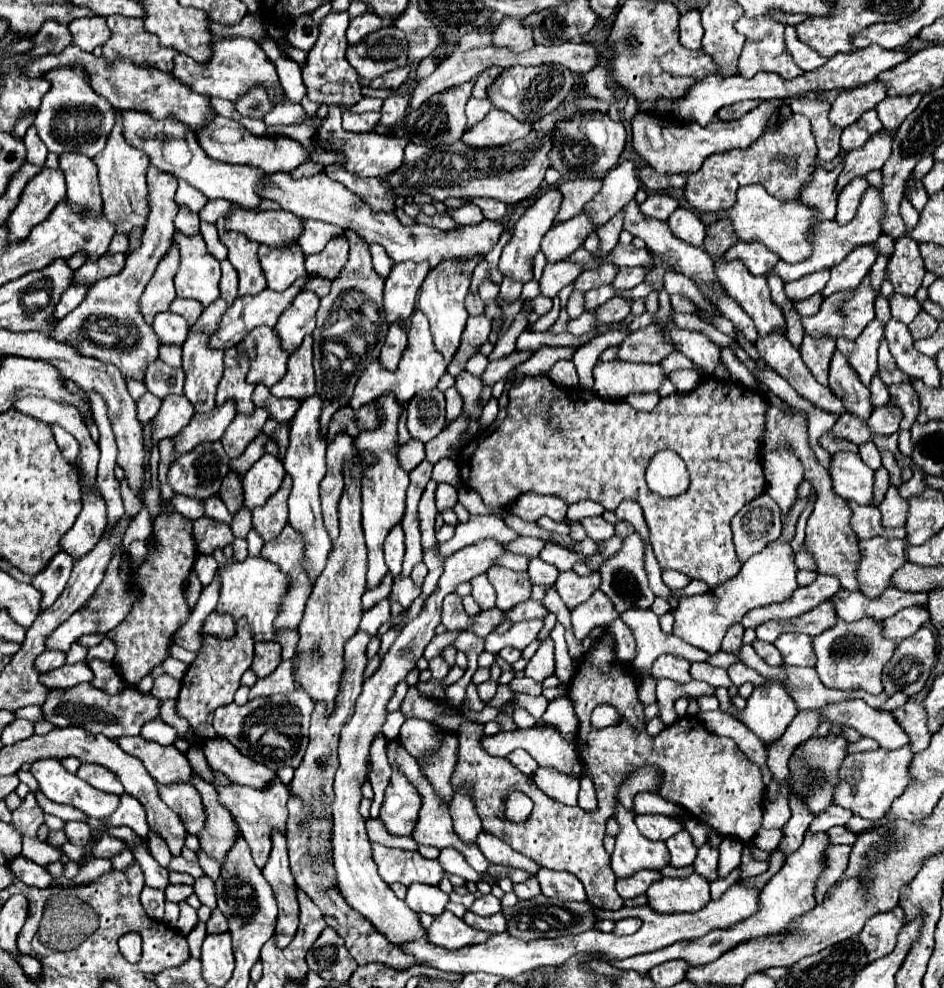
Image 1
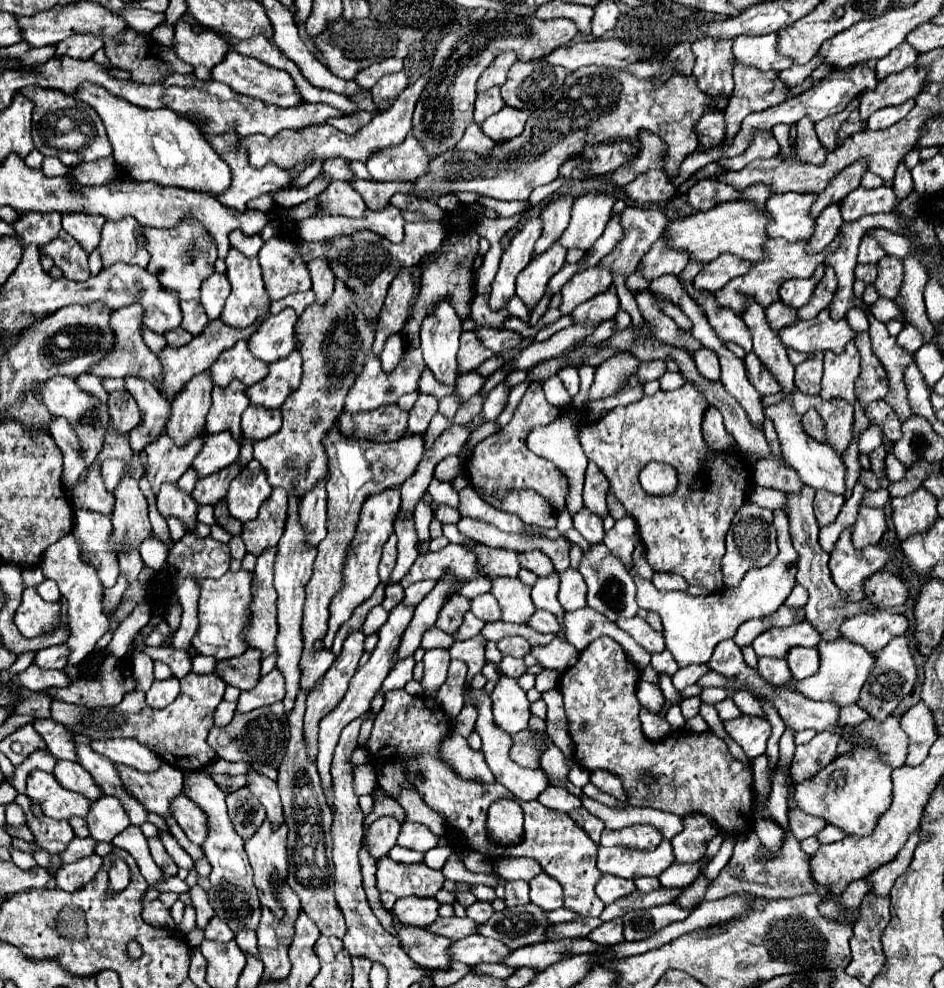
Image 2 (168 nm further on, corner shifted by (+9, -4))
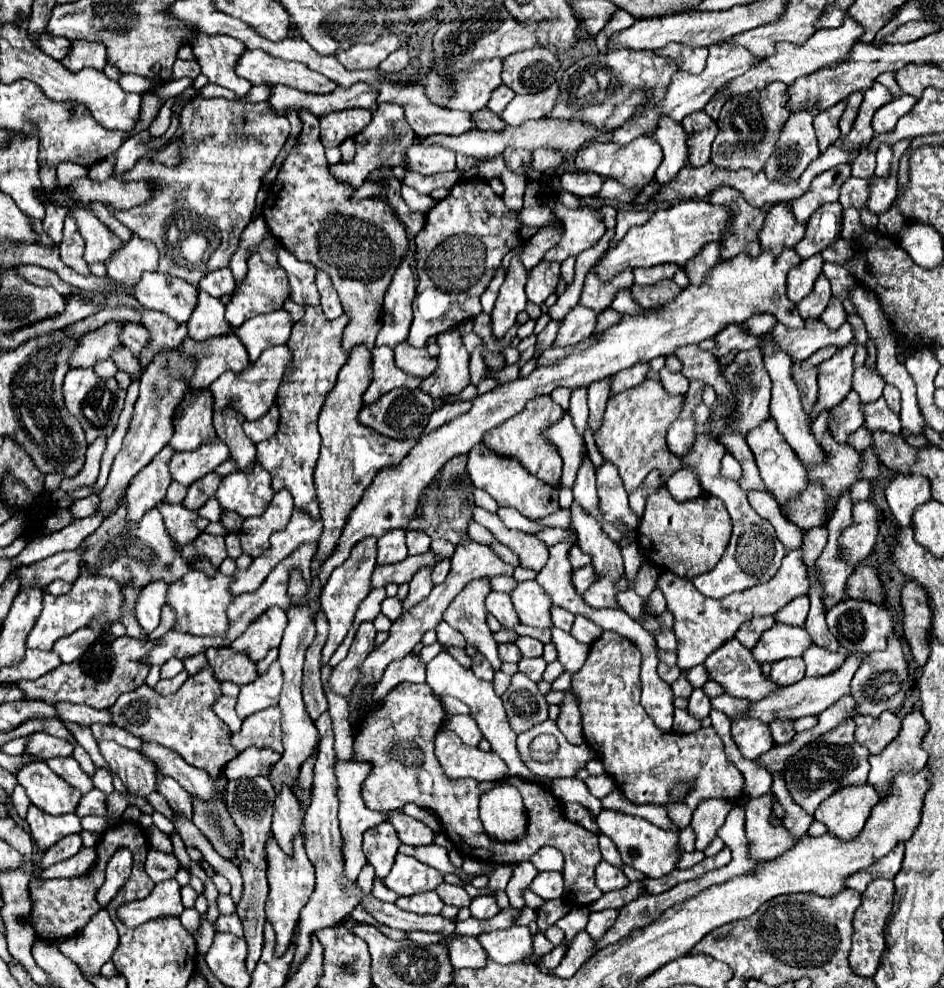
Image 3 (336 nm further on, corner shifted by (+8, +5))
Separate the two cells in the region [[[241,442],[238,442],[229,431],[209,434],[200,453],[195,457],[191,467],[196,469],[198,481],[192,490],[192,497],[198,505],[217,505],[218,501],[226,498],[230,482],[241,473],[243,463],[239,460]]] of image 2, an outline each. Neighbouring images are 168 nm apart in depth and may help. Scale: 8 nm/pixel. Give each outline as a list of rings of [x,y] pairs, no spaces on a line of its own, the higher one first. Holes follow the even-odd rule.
[[[227,430],[212,433],[191,467],[196,469],[197,477],[202,478],[232,465],[239,460],[240,453],[241,442],[238,442],[232,433]]]
[[[236,460],[225,469],[219,469],[216,473],[198,478],[195,488],[192,490],[192,497],[198,505],[217,505],[218,501],[226,498],[230,482],[241,473],[243,463]]]

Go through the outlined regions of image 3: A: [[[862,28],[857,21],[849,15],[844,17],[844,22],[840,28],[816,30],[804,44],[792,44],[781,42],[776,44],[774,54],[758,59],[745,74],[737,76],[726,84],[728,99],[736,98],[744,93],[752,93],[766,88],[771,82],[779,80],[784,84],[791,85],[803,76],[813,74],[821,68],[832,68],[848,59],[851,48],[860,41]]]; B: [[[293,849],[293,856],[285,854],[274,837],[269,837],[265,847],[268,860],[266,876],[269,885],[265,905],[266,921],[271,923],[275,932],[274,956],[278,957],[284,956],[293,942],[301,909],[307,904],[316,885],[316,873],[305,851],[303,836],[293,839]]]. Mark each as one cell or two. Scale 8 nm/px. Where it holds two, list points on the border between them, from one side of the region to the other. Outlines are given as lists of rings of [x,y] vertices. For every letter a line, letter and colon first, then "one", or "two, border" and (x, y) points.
A: one
B: one

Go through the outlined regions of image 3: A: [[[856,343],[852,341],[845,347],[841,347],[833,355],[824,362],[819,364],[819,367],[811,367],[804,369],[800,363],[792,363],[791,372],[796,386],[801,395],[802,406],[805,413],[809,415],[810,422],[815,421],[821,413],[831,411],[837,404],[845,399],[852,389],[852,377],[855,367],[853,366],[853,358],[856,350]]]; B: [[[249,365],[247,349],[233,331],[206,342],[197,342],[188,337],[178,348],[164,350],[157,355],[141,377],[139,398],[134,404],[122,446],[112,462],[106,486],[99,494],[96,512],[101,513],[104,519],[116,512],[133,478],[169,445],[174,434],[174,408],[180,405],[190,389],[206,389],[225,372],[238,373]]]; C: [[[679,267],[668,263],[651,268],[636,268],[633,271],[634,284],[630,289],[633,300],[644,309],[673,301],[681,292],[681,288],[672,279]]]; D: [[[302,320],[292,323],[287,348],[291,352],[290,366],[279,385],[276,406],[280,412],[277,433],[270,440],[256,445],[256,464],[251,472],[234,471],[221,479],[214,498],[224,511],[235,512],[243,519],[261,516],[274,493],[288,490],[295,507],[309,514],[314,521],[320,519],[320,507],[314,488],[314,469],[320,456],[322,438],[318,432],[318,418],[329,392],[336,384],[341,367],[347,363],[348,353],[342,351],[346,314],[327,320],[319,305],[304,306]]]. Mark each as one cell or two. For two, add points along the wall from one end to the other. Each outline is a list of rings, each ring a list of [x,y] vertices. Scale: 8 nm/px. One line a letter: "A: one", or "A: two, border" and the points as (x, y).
A: two, border (818, 367), (818, 390), (809, 415)
B: two, border (178, 348), (194, 363), (194, 369), (187, 379), (187, 385), (190, 388)
C: two, border (671, 279), (663, 279), (647, 286), (634, 283)
D: two, border (256, 464), (258, 463), (270, 475), (270, 487), (274, 492)

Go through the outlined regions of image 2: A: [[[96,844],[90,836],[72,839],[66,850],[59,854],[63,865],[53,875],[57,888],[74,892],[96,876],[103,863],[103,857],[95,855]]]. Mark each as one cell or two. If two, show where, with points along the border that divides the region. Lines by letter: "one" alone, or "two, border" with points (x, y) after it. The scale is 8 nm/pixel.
A: two, border (94, 855), (91, 854), (63, 864)

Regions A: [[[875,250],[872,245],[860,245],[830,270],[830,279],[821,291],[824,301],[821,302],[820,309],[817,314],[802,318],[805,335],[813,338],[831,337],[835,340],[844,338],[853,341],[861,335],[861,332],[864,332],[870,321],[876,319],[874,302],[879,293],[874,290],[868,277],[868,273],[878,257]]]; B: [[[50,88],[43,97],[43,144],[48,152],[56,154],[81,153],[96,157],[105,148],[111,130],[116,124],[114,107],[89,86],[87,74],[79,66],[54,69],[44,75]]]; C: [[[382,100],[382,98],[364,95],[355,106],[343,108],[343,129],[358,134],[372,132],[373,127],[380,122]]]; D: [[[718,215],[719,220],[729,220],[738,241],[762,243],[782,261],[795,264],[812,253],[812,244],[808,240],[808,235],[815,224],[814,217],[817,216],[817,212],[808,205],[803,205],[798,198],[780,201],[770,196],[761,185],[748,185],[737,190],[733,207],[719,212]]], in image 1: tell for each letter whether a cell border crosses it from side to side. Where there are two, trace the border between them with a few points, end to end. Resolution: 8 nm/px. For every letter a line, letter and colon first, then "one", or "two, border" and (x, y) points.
A: two, border (867, 276), (856, 287), (833, 292), (824, 300)
B: one
C: two, border (346, 108), (357, 113), (364, 111), (379, 112)
D: one

